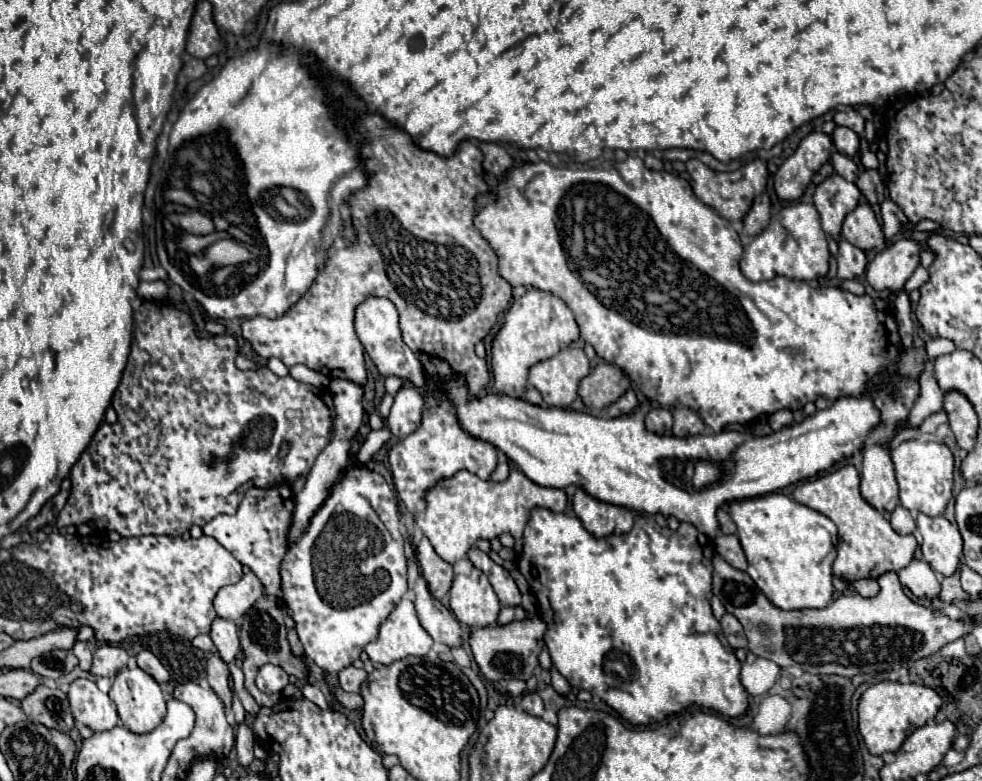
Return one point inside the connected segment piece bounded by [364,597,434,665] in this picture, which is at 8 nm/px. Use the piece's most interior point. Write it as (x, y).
(401, 634)

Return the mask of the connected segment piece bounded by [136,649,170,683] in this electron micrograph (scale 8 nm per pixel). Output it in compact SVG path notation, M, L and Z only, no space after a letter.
M142 649L136 655L136 663L140 669L144 669L148 675L152 675L158 683L166 683L170 679L170 673L164 669L164 665L148 649Z

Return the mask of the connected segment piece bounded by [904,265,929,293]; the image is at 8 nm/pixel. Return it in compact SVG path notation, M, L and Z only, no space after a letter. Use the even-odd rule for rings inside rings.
M921 265L917 267L912 277L905 283L904 289L910 293L914 289L918 289L929 280L929 273L927 269Z

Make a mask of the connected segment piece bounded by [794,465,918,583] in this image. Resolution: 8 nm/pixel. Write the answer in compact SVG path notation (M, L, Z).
M844 465L814 481L802 481L794 489L794 499L836 523L840 543L838 557L834 561L834 575L846 583L854 583L862 577L878 579L886 571L900 571L914 559L918 547L914 535L898 535L884 515L862 499L860 473L854 469L854 465Z

